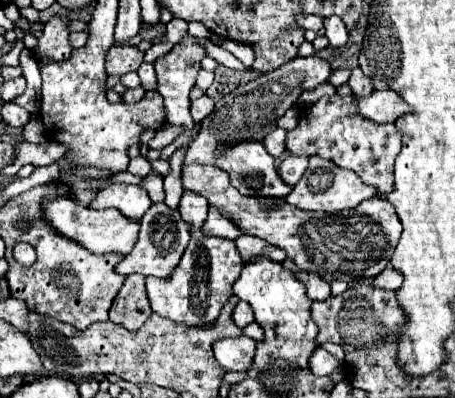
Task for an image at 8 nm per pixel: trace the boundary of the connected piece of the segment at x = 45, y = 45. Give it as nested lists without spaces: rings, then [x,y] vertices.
[[[54,16],[50,22],[46,22],[42,36],[38,38],[38,46],[32,50],[36,58],[52,58],[52,60],[64,60],[70,56],[70,18],[66,16]]]

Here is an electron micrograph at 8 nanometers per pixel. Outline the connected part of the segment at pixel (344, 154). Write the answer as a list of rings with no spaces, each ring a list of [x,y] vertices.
[[[322,96],[312,108],[308,106],[298,126],[288,132],[286,148],[294,156],[320,156],[332,160],[340,168],[354,170],[366,186],[374,186],[378,196],[394,190],[394,160],[402,148],[402,134],[394,124],[374,124],[358,114],[354,96]]]

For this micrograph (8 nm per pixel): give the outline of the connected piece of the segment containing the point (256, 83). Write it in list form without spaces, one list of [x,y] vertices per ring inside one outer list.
[[[308,56],[308,58],[294,58],[282,68],[260,74],[252,82],[238,86],[234,92],[226,94],[224,98],[216,100],[214,112],[202,120],[200,134],[192,142],[192,146],[186,152],[184,164],[214,164],[214,150],[222,144],[236,144],[238,140],[262,140],[268,132],[276,128],[276,120],[292,108],[292,104],[298,100],[298,96],[304,90],[312,90],[318,84],[326,82],[332,68],[330,62],[320,56]]]

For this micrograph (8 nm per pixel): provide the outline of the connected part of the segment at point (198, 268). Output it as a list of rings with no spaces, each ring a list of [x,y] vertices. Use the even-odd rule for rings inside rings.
[[[184,192],[180,200],[180,216],[184,222],[192,226],[190,244],[178,264],[178,268],[172,272],[170,278],[146,278],[146,290],[150,298],[150,306],[158,316],[170,318],[180,326],[188,328],[206,328],[212,326],[218,320],[220,310],[230,300],[232,284],[240,276],[244,268],[244,260],[240,258],[240,252],[232,240],[218,238],[218,236],[206,236],[202,232],[204,220],[208,216],[208,202],[194,194]]]

